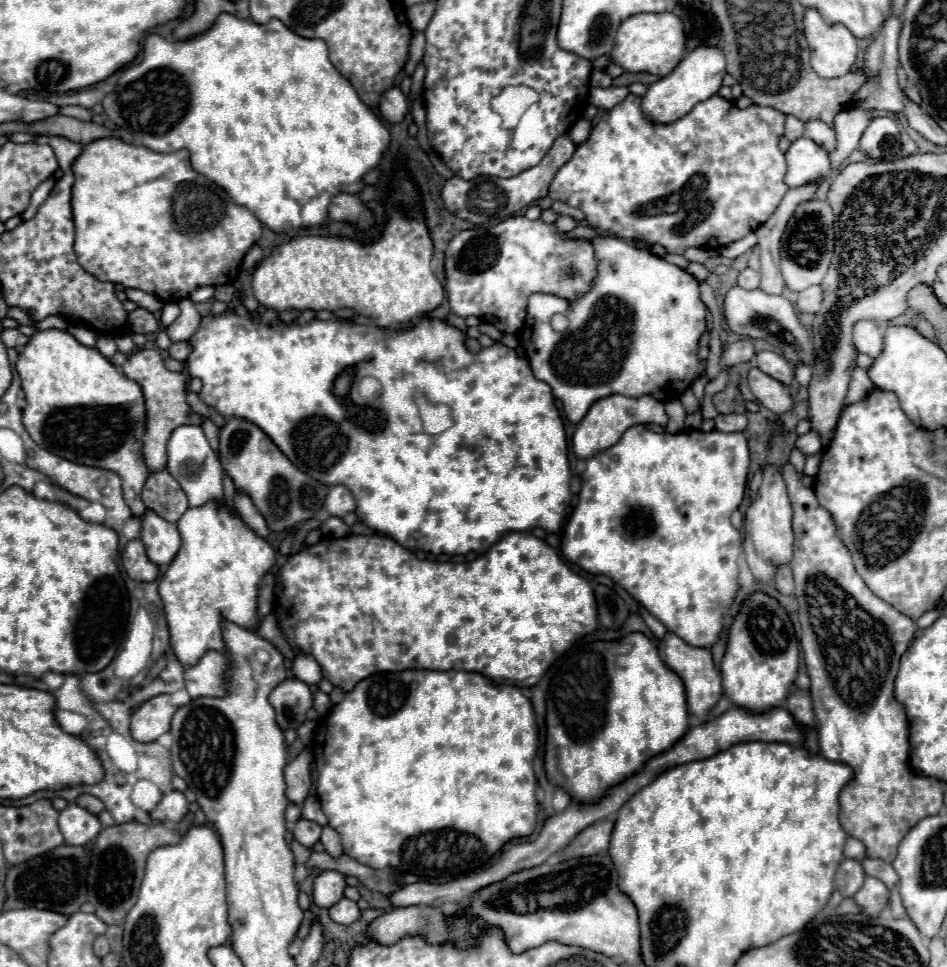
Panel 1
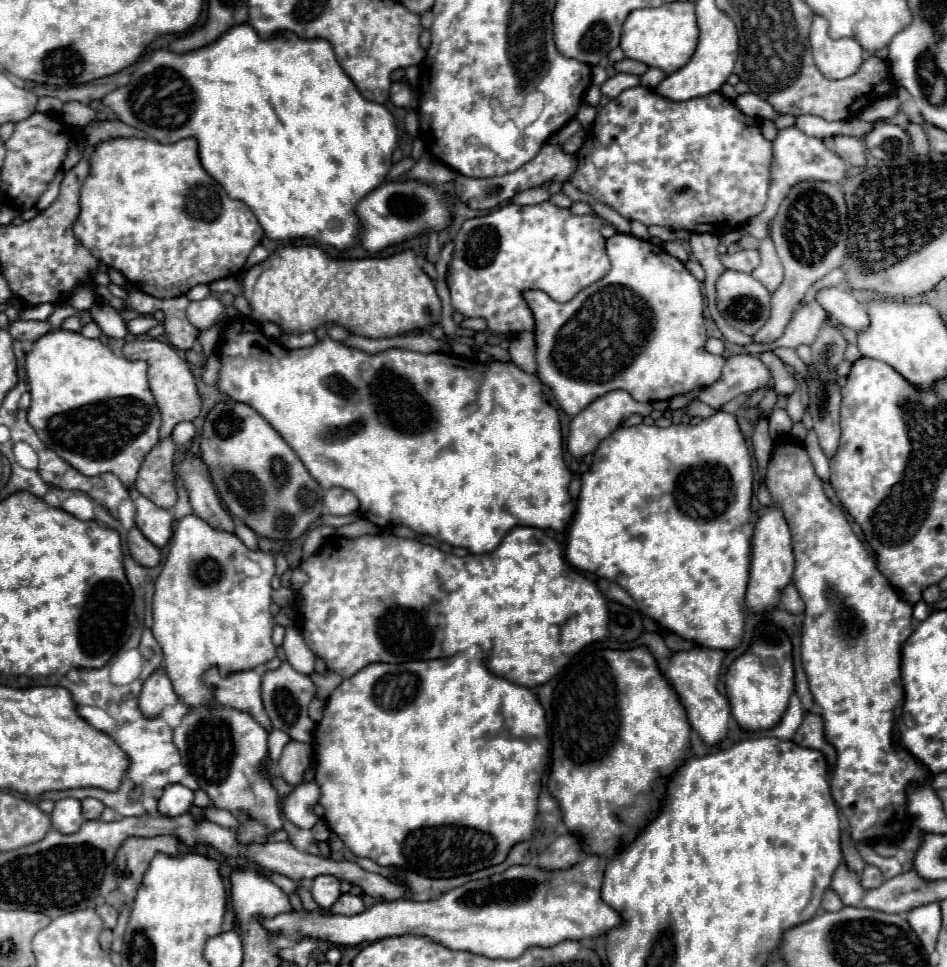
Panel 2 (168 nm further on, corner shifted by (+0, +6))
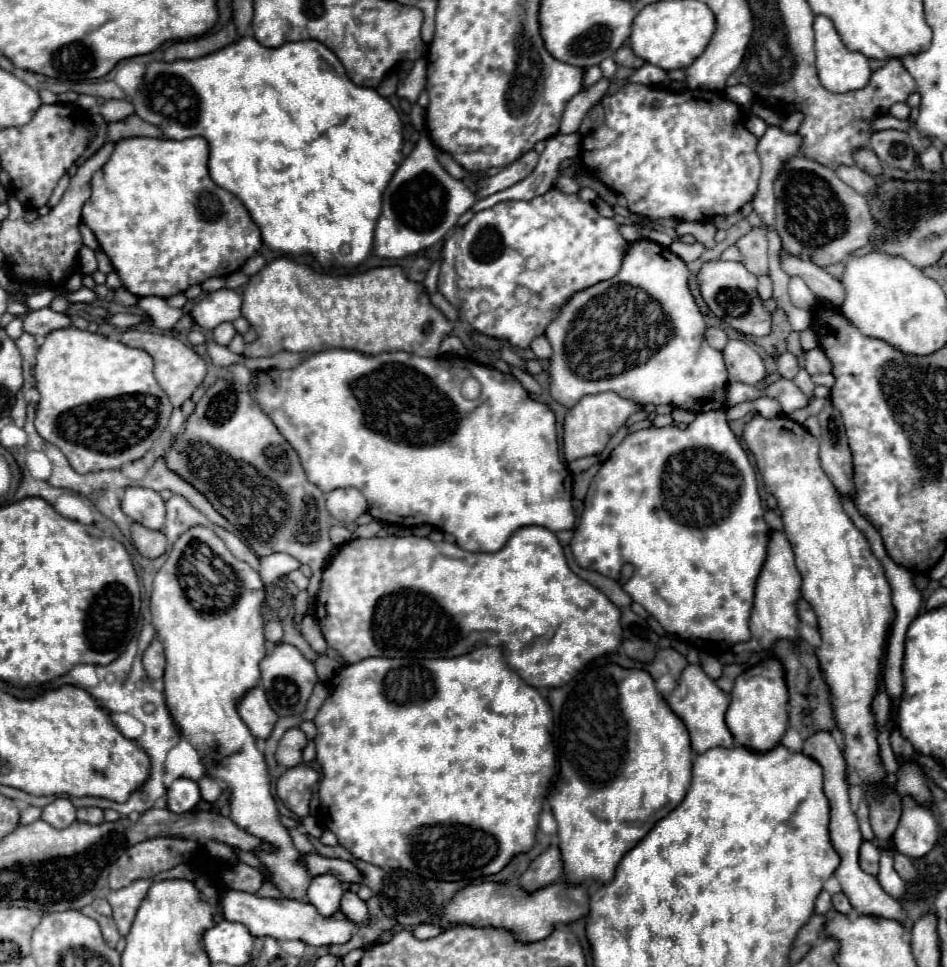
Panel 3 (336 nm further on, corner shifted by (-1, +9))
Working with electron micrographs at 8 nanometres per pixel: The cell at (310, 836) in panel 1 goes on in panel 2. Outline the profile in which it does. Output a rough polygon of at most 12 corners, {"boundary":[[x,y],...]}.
{"boundary":[[300,783],[282,801],[284,817],[312,829],[320,789]]}

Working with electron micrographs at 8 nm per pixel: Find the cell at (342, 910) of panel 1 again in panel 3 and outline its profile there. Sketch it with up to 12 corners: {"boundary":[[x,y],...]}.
{"boundary":[[345,892],[341,912],[355,926],[369,922],[367,904],[353,892]]}

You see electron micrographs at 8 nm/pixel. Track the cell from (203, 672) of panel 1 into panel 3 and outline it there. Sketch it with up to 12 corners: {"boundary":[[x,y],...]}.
{"boundary":[[261,686],[247,692],[239,714],[251,734],[269,738],[279,716]]}

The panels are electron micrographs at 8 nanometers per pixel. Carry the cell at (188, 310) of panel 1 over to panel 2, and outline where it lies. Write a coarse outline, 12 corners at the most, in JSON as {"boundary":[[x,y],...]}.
{"boundary":[[216,297],[190,301],[188,321],[200,331],[230,315]]}

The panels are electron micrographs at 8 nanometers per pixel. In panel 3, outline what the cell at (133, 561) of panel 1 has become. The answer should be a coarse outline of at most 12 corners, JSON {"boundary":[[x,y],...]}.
{"boundary":[[137,522],[131,540],[145,558],[157,558],[167,548],[163,532]]}

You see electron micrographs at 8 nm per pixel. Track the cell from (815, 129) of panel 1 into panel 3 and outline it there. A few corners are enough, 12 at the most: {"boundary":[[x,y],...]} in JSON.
{"boundary":[[869,148],[855,152],[861,170],[879,178],[881,162]]}

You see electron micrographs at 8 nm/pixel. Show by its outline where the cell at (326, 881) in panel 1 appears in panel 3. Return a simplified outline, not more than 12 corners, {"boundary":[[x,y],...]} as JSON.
{"boundary":[[331,874],[311,880],[307,898],[323,916],[339,910],[341,882]]}

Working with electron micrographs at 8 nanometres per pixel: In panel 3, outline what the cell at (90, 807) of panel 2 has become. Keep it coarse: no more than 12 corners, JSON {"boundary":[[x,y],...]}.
{"boundary":[[101,808],[77,810],[77,820],[87,824],[105,822]]}

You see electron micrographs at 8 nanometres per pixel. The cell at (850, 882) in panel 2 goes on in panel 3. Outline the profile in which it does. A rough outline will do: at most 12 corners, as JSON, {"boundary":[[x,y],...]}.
{"boundary":[[843,892],[833,894],[837,914],[853,914],[853,906]]}

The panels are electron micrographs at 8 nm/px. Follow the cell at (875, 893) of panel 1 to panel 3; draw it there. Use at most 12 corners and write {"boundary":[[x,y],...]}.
{"boundary":[[861,842],[859,864],[867,874],[879,870],[879,848]]}

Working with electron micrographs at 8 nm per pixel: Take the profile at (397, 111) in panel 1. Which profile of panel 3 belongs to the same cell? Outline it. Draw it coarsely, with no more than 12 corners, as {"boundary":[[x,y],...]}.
{"boundary":[[427,60],[415,62],[409,76],[397,88],[401,98],[417,102],[425,88]]}

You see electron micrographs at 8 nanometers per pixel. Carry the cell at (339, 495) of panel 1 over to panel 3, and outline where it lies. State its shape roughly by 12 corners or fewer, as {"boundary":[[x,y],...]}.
{"boundary":[[357,488],[327,494],[327,508],[341,524],[355,524],[367,512]]}

